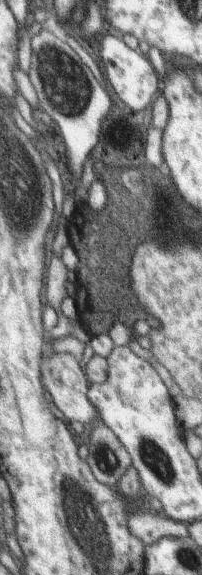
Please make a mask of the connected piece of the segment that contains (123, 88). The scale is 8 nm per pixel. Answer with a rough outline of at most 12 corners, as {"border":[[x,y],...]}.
{"border":[[111,31],[98,54],[117,102],[132,112],[158,96],[158,78],[140,52]]}

